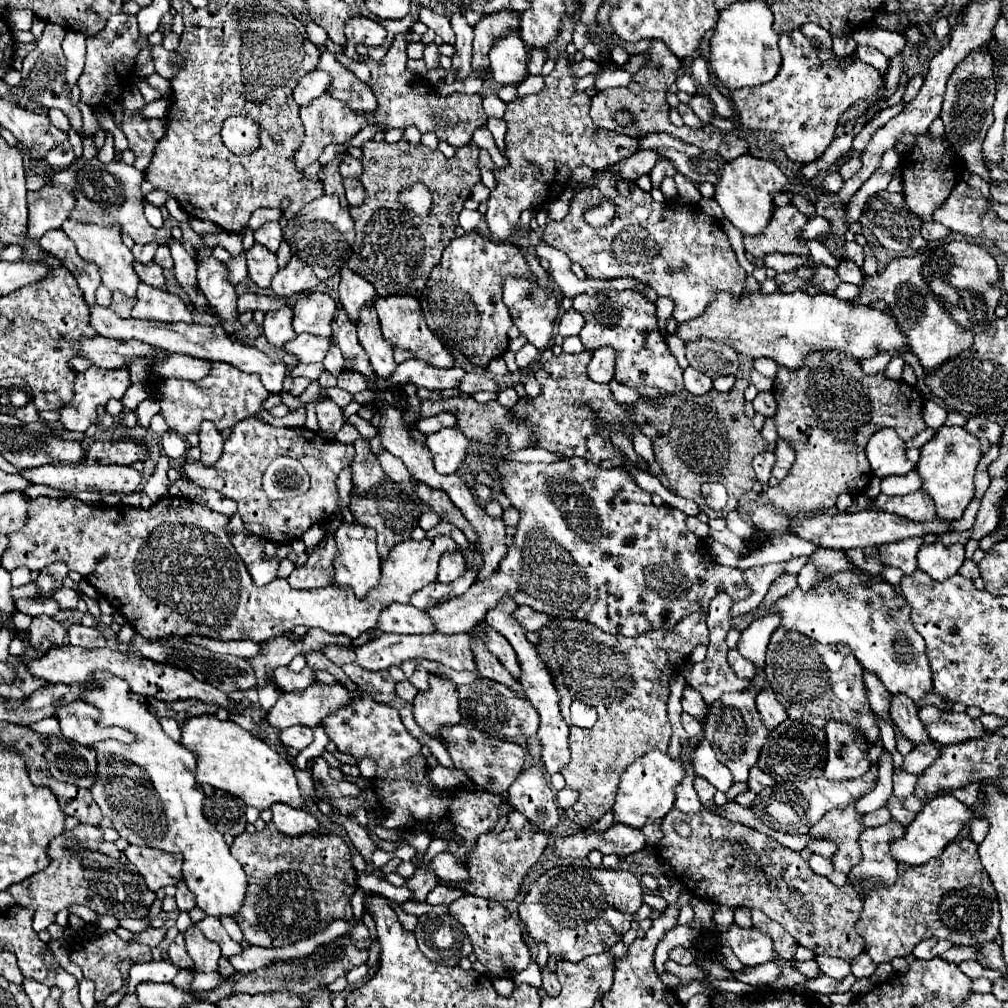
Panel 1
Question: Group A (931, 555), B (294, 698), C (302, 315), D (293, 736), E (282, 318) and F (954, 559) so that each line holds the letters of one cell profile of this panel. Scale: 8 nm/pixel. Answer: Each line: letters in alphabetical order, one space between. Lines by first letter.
A F
B
C
D
E

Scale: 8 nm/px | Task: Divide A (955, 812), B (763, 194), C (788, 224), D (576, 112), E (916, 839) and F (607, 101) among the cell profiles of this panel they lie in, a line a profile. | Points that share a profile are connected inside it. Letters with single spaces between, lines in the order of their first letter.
A E
B
C
D
F

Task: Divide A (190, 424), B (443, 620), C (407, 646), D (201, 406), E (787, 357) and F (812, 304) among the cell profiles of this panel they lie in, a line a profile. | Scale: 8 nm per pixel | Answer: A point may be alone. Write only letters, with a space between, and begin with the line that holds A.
A D
B
C
E F

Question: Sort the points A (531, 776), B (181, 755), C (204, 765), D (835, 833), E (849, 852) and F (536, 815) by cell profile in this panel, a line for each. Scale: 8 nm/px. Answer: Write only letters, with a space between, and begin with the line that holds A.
A F
B
C
D E

